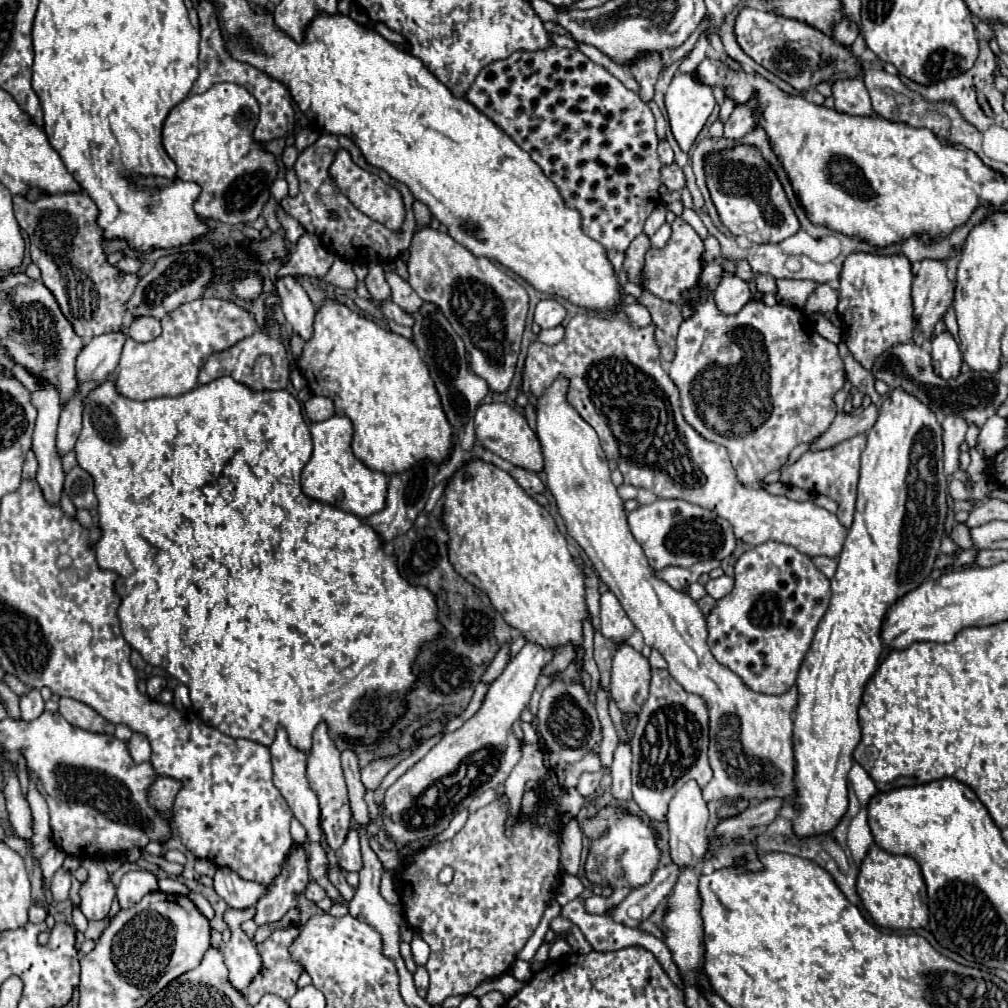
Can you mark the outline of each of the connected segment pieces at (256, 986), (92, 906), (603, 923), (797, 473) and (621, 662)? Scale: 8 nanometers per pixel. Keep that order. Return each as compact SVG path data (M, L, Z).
M299 926L279 928L265 942L257 944L263 958L263 968L259 976L247 988L247 1002L255 1006L263 994L277 994L281 998L291 998L297 992L297 980L303 972L301 964L289 956L293 940L299 936Z
M87 862L85 868L89 872L89 878L81 886L79 908L87 920L105 920L115 898L115 888L109 882L109 874L101 862Z
M575 898L575 900L571 900L567 906L561 908L561 914L563 914L563 918L567 918L567 920L571 920L573 924L579 926L579 930L583 932L583 936L587 938L587 942L589 942L589 944L593 946L593 950L597 950L597 952L611 952L611 950L621 950L621 948L629 948L629 946L649 948L649 952L653 952L653 954L657 956L659 964L665 968L667 976L681 988L683 982L681 982L681 978L679 978L677 966L675 966L673 960L671 960L671 952L667 950L667 946L665 946L657 936L653 936L653 934L649 934L649 932L643 932L643 930L639 930L639 928L630 928L623 926L623 924L617 924L617 922L615 922L613 918L609 918L607 914L589 914L589 912L585 910L585 898Z
M857 434L835 446L833 450L823 452L805 452L793 466L781 468L781 482L787 486L799 486L813 494L821 494L837 500L839 510L837 516L845 527L853 522L853 508L857 498L857 482L859 482L859 466L861 466L861 452L865 448L865 434Z
M629 644L619 646L613 658L609 692L623 714L641 710L643 702L649 696L649 682L651 682L649 662Z

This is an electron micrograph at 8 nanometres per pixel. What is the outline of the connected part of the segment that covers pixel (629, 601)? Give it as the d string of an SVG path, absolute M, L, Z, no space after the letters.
M557 378L545 392L537 398L537 438L543 448L545 472L547 472L547 488L553 492L559 514L565 520L569 534L577 540L577 544L585 550L591 558L599 578L609 586L609 590L619 598L623 610L631 618L633 626L643 634L645 644L657 648L661 656L667 660L669 674L693 694L705 698L709 706L709 764L713 768L713 780L703 788L703 800L733 800L733 798L747 798L747 800L763 800L781 796L787 804L791 804L795 786L793 786L793 744L791 744L791 710L797 704L797 688L789 688L783 696L761 694L747 688L747 684L731 670L725 668L715 660L707 646L707 624L697 606L697 602L683 592L673 590L667 582L655 578L651 572L643 548L635 542L633 534L629 532L627 512L623 510L623 500L617 494L615 484L611 482L611 470L605 458L605 452L599 444L597 432L589 426L569 400L565 400L565 392L569 390L569 380Z

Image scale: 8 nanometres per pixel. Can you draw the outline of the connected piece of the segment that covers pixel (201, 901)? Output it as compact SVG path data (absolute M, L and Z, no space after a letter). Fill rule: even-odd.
M191 892L189 894L189 900L199 908L199 912L207 918L207 920L213 920L213 916L215 916L215 912L213 912L213 908L211 908L211 904L201 896L201 894L195 894L195 892Z

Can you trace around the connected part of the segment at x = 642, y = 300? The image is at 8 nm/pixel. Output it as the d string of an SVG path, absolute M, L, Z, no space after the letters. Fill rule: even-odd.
M643 292L637 302L645 306L651 312L653 322L657 324L657 344L661 348L661 358L663 360L673 360L675 358L675 338L677 330L683 322L681 306L677 304L667 304L665 300L653 296L651 292Z

